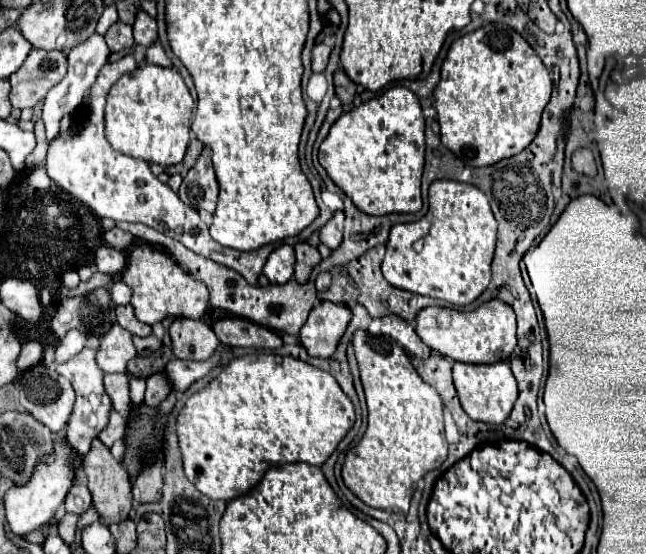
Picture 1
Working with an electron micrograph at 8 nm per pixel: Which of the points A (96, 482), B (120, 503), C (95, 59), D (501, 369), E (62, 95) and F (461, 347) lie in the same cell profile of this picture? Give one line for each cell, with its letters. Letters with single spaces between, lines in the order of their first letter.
A B
C E
D
F

